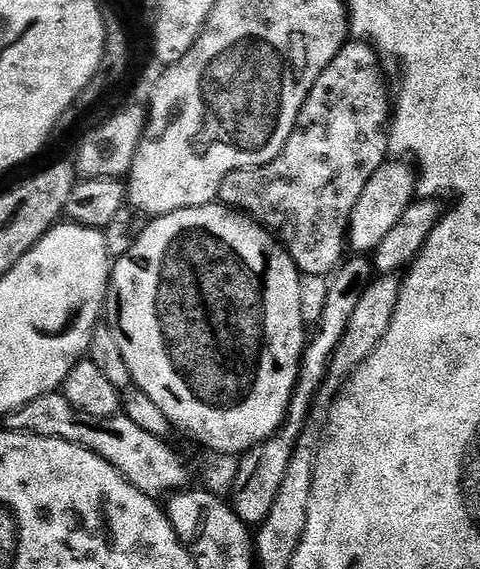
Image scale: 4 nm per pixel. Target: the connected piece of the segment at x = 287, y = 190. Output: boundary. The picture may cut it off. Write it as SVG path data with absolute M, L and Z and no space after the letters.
M346 41L311 88L299 112L293 135L287 140L281 155L266 166L231 172L221 185L220 205L257 219L279 239L302 275L329 276L340 267L346 257L351 212L355 212L355 204L359 204L367 180L371 180L390 157L391 90L389 94L381 61L382 55L368 41Z

